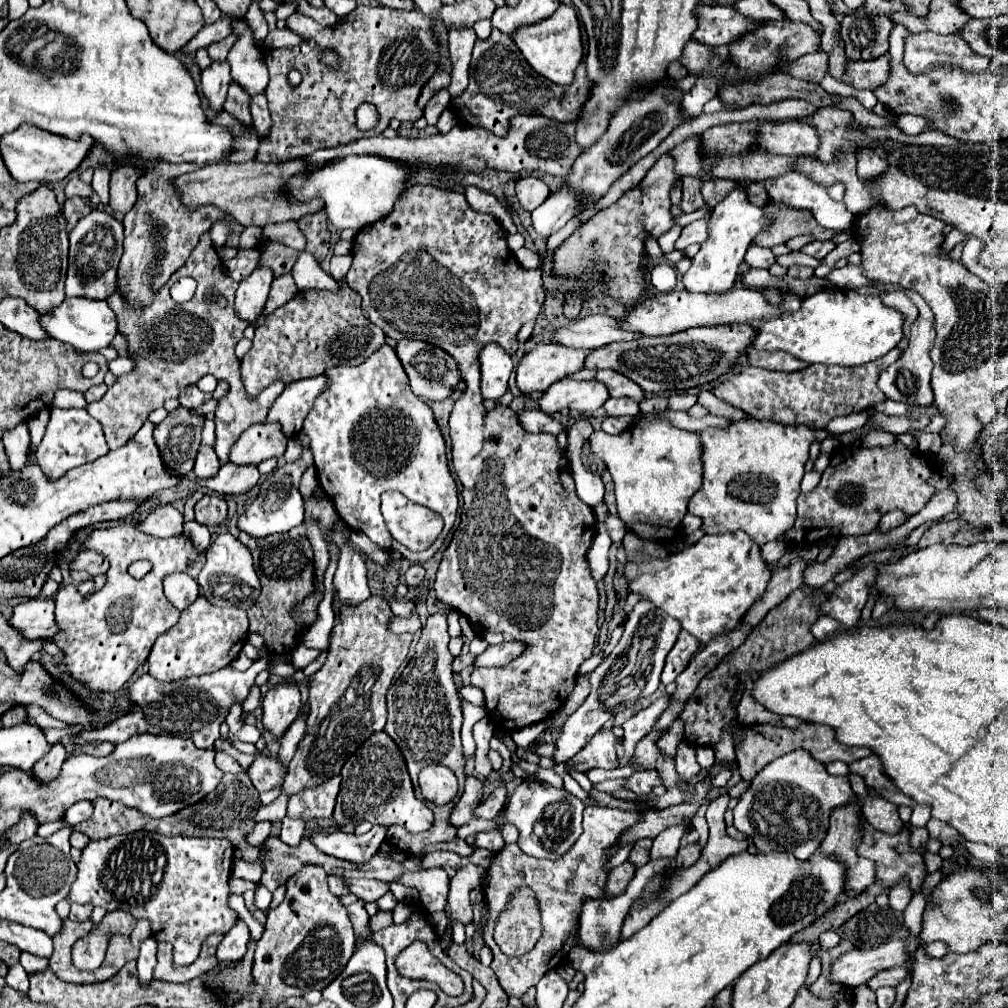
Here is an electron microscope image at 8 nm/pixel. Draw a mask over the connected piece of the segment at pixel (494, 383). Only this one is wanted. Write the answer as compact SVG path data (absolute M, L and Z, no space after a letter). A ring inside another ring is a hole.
M484 345L480 351L480 373L482 373L482 397L500 399L508 389L508 377L514 369L512 357L498 345Z

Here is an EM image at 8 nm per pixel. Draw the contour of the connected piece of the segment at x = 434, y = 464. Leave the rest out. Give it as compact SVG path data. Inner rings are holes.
M388 343L362 365L332 367L326 375L330 385L316 399L302 427L302 433L310 439L320 487L350 529L364 531L372 543L386 551L398 551L412 563L428 561L442 547L458 511L458 489L448 469L446 445L432 409L412 393L396 349ZM390 489L442 515L444 531L426 551L412 553L404 545L396 545L396 539L388 533L380 513L380 493Z

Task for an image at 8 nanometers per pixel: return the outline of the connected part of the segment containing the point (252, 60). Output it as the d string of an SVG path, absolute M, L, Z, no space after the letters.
M228 17L236 43L228 53L228 63L232 67L232 81L242 85L248 95L262 93L268 85L268 69L264 65L264 55L254 39L254 31L248 27L244 17Z

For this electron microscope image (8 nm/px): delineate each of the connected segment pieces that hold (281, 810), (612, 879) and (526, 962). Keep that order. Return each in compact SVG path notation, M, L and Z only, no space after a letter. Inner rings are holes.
M278 797L274 799L270 805L262 805L256 813L256 821L282 821L286 817L286 803L288 803L288 797Z
M622 863L620 867L608 873L608 897L618 897L626 891L626 885L634 877L634 867L630 863Z
M586 807L584 809L584 833L580 835L580 839L574 843L574 847L560 859L560 861L550 861L550 859L536 859L526 855L516 843L512 845L504 845L502 851L498 851L494 855L494 861L488 869L486 879L482 881L482 889L486 895L486 901L490 905L490 919L488 925L484 929L484 943L492 949L494 959L492 959L492 971L496 973L500 987L508 993L508 997L522 997L530 987L534 987L550 969L566 963L568 955L566 951L570 951L574 945L578 945L578 915L580 915L580 905L584 897L594 897L594 899L604 899L604 883L606 883L606 873L602 869L602 865L606 863L606 849L610 845L614 845L620 837L620 833L628 827L632 827L638 821L638 813L632 811L620 811L620 809L604 809L604 807ZM520 885L528 885L534 893L536 899L540 901L540 919L542 919L542 937L540 941L534 945L532 951L528 951L522 957L508 957L500 951L500 947L496 945L494 937L492 937L492 925L496 925L496 917L500 917L500 907L508 905L508 897L512 897L512 889L518 889Z

